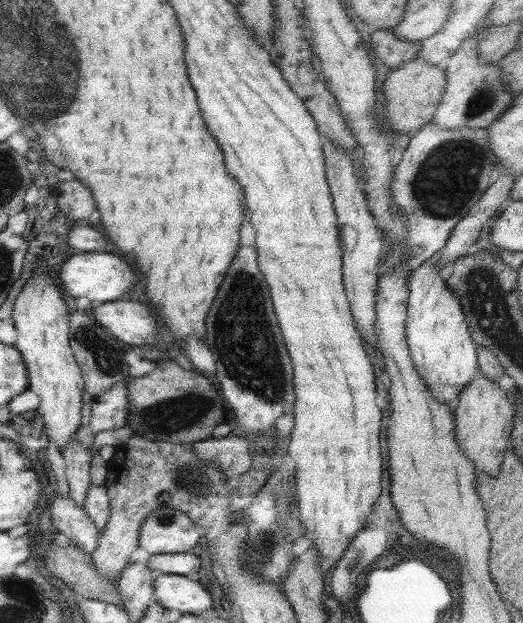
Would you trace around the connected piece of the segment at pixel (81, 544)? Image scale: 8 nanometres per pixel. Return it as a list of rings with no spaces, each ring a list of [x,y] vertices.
[[[67,496],[55,497],[47,506],[51,524],[57,532],[68,537],[72,546],[90,556],[99,537],[98,528],[86,516],[83,508]]]

